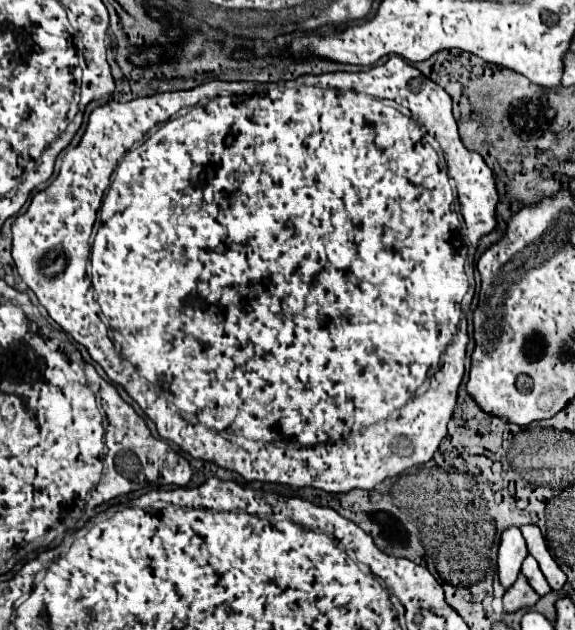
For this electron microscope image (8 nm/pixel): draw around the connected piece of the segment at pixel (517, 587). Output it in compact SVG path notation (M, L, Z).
M520 574L518 580L514 582L514 586L510 586L510 590L504 592L502 598L502 606L506 612L516 612L520 608L532 608L538 602L538 594L532 590L532 586L526 582L526 576Z

